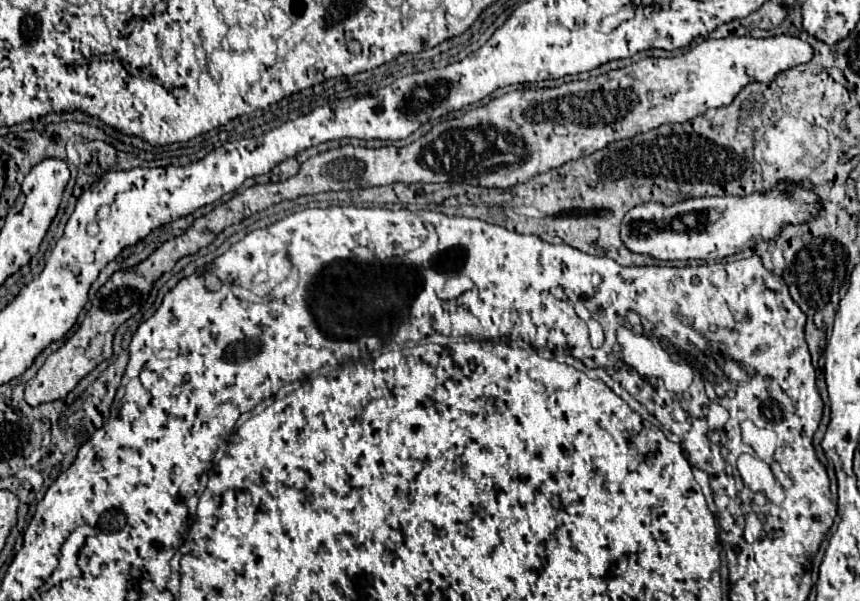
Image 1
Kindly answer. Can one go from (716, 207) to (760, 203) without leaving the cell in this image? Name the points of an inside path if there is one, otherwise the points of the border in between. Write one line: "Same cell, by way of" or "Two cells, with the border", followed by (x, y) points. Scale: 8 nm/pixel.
Same cell, by way of (729, 201)

